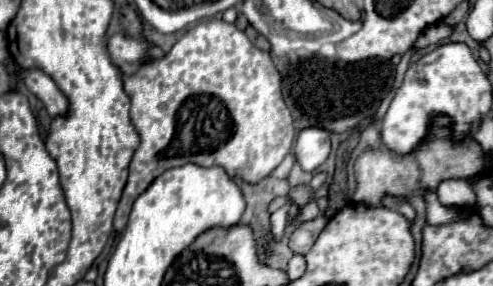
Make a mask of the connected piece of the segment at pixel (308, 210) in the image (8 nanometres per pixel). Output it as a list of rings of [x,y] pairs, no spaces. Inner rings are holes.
[[[311,201],[309,205],[303,205],[301,209],[299,209],[299,215],[297,215],[297,223],[301,223],[301,221],[311,221],[311,219],[315,219],[319,215],[319,209],[317,209],[317,203],[315,201]]]

